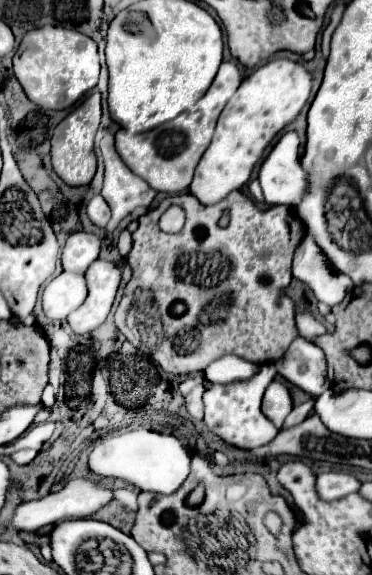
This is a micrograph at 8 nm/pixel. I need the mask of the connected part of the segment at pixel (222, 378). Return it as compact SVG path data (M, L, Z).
M224 356L220 360L214 360L206 370L204 376L208 382L234 382L250 378L258 372L258 366L252 362L246 362L238 356Z

